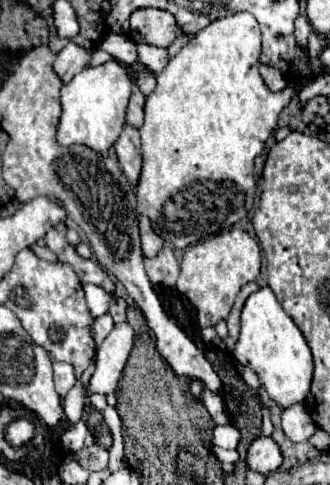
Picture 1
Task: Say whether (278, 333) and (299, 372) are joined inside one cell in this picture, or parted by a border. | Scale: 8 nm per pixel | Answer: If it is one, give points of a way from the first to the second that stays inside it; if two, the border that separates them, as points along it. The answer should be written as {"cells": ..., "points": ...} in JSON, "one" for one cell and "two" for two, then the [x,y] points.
{"cells":"one","points":[[286,352]]}

